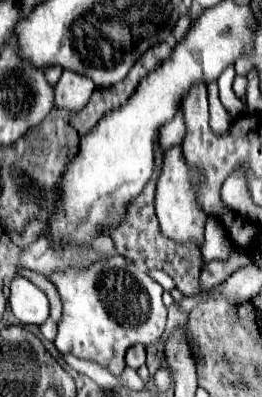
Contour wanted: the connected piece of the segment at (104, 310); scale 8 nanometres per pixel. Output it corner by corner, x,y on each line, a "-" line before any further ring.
122,256
94,262
88,268
66,268
52,272
48,280
62,298
62,318
54,346
62,354
74,354
106,366
114,376
124,370
124,354
134,344
154,344
166,326
162,286

